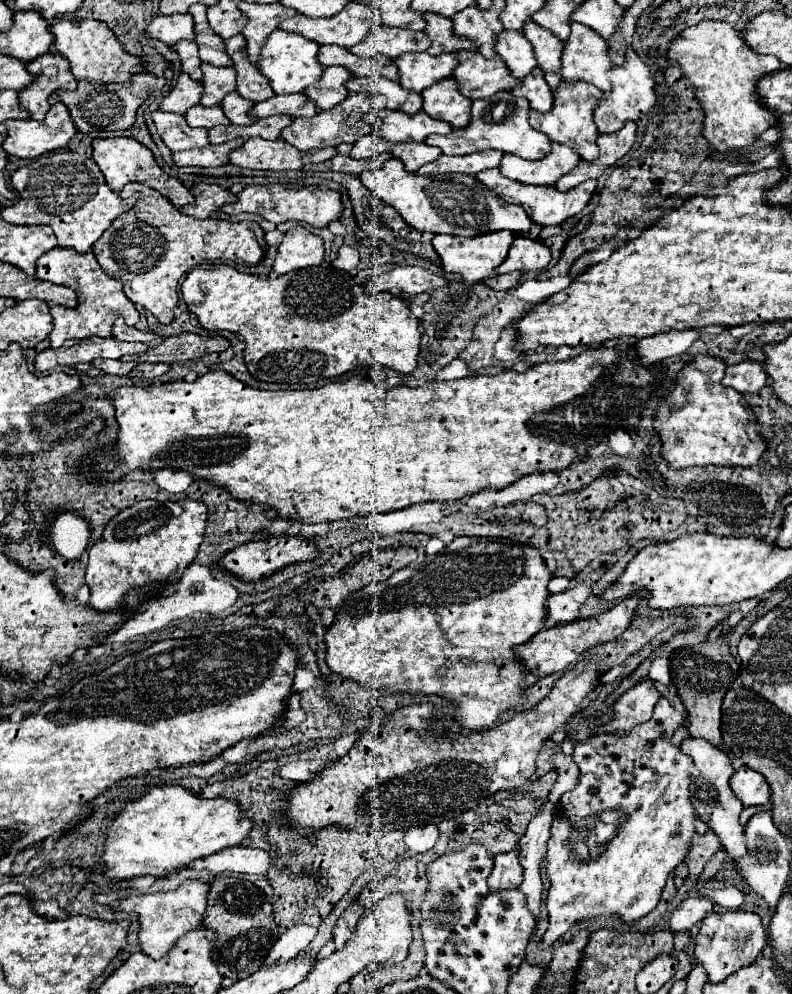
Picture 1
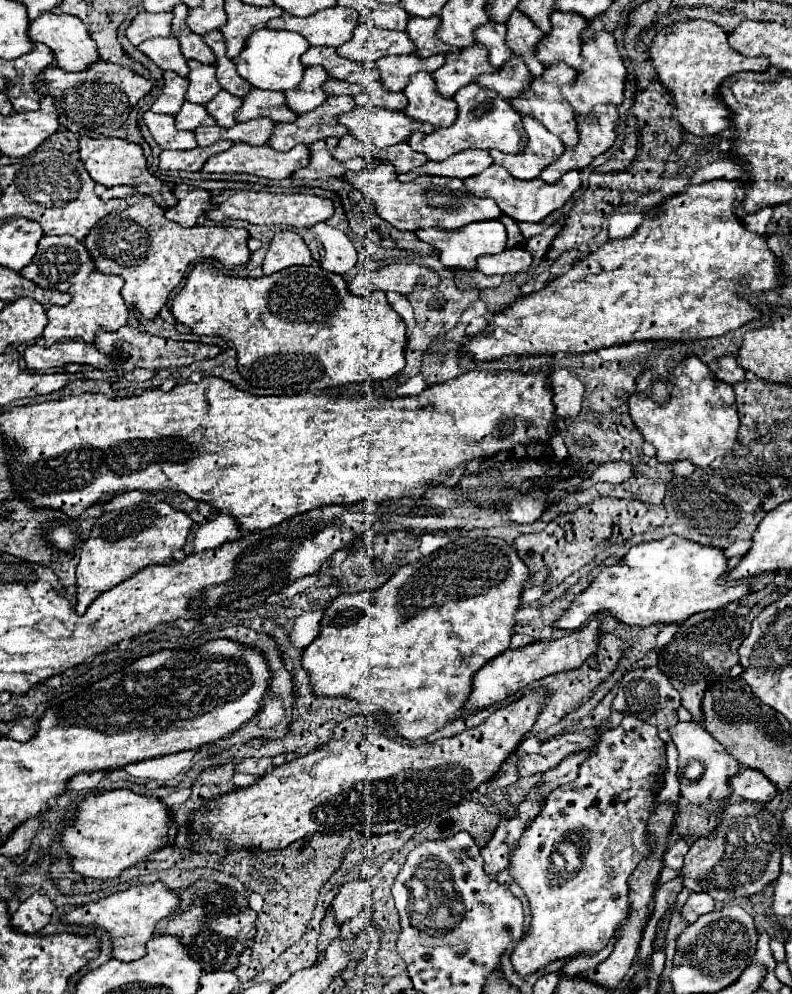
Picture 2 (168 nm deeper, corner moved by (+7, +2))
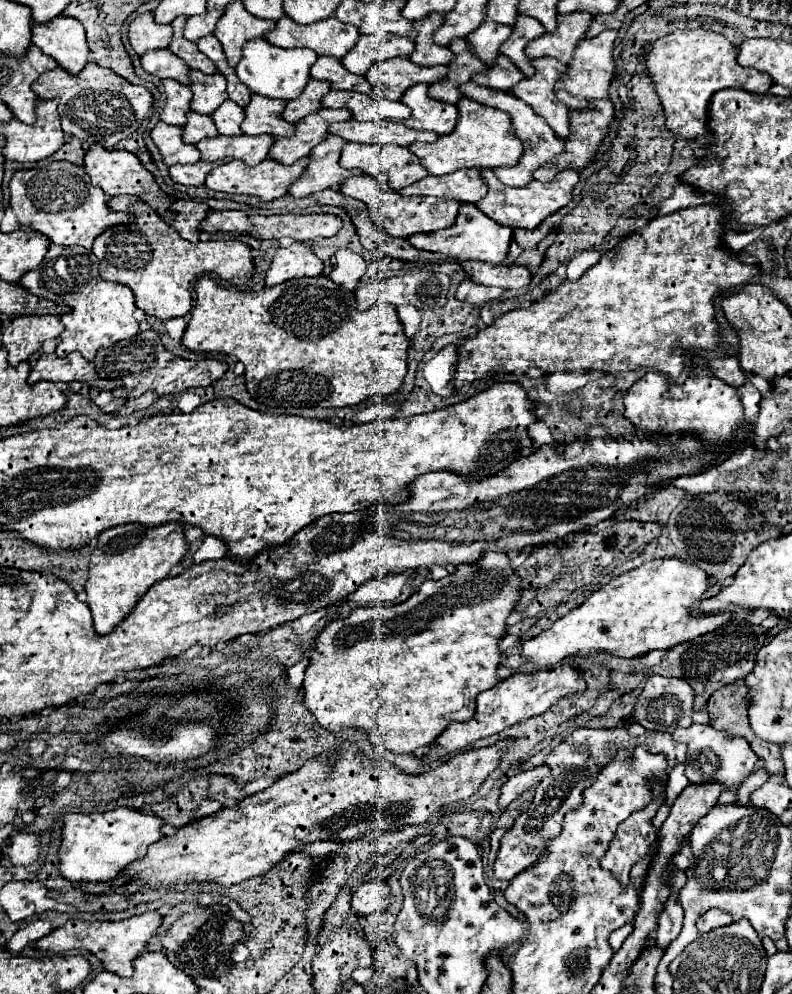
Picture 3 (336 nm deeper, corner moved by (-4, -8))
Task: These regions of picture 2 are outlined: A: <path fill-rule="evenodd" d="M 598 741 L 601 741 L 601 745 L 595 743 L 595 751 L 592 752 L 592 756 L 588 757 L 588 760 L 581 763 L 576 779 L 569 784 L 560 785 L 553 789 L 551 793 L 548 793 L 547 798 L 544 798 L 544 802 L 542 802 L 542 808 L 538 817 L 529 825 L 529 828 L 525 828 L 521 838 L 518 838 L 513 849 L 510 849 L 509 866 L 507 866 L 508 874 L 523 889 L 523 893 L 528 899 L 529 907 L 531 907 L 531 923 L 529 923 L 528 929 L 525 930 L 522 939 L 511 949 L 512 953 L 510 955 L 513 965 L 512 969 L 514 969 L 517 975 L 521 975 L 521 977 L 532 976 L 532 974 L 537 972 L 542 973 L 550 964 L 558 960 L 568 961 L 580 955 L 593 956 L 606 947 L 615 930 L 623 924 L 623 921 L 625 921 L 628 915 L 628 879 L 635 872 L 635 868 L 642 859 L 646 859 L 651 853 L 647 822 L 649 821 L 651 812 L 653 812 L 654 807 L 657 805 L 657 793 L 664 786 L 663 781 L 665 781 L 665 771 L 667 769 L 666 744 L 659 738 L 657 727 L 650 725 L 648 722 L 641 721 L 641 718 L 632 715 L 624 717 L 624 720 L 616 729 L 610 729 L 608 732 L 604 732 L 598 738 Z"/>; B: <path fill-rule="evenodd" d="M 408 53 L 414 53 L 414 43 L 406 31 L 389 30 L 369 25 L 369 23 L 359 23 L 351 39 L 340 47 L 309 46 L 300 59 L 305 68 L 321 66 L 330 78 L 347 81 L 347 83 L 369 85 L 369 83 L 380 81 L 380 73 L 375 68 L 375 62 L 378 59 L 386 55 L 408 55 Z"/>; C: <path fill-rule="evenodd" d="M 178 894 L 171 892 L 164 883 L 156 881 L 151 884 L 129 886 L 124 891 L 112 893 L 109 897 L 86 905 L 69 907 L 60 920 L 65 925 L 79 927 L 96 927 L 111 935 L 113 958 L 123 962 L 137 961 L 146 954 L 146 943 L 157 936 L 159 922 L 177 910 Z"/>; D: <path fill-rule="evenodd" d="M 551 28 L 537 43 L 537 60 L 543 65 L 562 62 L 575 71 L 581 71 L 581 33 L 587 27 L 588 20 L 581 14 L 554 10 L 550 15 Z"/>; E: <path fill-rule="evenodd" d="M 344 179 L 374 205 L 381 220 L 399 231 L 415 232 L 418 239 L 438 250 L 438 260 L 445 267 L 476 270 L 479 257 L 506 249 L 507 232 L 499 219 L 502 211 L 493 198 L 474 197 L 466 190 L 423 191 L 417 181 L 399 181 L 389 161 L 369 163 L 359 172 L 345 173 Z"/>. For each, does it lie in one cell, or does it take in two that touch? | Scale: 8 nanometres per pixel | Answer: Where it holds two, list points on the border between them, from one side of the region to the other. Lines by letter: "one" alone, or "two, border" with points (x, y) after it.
A: one
B: two, border (336, 48), (335, 50), (340, 56), (374, 66)
C: one
D: one
E: two, border (498, 219), (473, 221), (453, 229), (429, 227), (417, 228), (413, 231)

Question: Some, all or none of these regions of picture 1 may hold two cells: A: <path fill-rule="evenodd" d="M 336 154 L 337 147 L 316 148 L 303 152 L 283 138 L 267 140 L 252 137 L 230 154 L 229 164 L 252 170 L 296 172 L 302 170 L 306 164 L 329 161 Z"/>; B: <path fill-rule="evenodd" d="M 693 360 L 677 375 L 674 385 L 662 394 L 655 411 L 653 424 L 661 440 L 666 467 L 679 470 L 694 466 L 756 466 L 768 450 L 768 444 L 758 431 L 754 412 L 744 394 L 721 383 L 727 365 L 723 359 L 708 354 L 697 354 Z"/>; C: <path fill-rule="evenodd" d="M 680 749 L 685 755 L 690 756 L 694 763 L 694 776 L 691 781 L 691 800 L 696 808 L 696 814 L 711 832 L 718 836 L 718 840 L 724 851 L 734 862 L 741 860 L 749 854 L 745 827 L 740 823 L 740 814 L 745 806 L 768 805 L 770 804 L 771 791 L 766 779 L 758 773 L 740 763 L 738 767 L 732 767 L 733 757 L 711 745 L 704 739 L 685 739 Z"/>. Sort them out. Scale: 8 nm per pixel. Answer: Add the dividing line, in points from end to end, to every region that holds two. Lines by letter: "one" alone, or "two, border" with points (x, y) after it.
A: one
B: one
C: two, border (736, 767), (728, 781), (729, 786), (744, 806)

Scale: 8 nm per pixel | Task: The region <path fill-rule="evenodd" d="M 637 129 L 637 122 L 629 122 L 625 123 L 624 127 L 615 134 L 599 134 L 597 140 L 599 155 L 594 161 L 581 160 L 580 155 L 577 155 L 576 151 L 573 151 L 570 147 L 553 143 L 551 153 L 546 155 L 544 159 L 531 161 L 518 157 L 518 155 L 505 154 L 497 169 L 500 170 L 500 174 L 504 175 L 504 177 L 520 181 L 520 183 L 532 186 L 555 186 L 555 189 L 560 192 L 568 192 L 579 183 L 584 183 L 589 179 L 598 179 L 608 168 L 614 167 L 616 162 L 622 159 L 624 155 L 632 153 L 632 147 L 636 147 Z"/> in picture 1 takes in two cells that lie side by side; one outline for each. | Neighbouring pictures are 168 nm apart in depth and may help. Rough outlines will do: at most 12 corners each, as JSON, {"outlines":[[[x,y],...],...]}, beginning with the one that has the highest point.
{"outlines":[[[637,122],[599,134],[598,157],[580,160],[555,189],[601,177],[636,147]],[[553,143],[544,159],[505,154],[497,167],[508,179],[556,186],[580,164],[570,147]]]}

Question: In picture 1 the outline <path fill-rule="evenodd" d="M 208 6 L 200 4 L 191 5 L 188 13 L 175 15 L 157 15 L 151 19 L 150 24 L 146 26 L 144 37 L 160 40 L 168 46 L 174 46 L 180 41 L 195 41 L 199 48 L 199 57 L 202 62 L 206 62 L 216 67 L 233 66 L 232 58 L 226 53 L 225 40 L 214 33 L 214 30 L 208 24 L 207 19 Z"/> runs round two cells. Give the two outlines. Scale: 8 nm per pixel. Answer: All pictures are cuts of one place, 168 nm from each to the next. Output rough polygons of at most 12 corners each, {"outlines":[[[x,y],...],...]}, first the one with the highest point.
{"outlines":[[[191,5],[199,57],[216,67],[233,66],[225,40],[208,24],[208,6]],[[190,13],[157,15],[144,37],[168,46],[195,41]]]}

